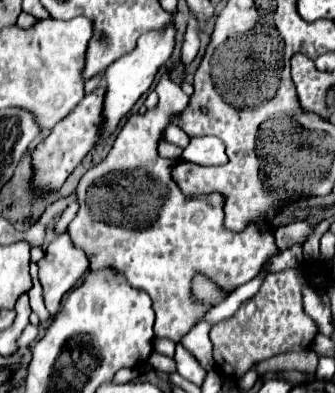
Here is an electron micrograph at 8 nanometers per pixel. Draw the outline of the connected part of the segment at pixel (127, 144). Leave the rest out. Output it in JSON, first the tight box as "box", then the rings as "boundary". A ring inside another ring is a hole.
{"box":[68,59,276,341],"boundary":[[[178,59],[172,69],[168,69],[162,79],[158,81],[155,91],[158,91],[158,105],[154,109],[148,109],[144,115],[132,115],[122,131],[118,133],[112,151],[108,157],[92,167],[78,185],[78,203],[80,211],[74,217],[74,221],[68,225],[68,235],[72,243],[82,249],[90,261],[90,269],[106,269],[112,267],[120,275],[126,277],[126,281],[134,289],[142,289],[150,295],[152,307],[156,313],[154,333],[156,337],[168,337],[172,341],[180,341],[182,335],[186,335],[198,319],[210,309],[206,305],[196,303],[190,297],[190,281],[196,271],[206,273],[212,281],[222,285],[226,291],[234,291],[236,287],[244,285],[252,277],[256,277],[258,269],[262,269],[264,261],[276,251],[274,245],[274,233],[272,231],[258,231],[256,227],[246,227],[244,233],[230,233],[224,231],[222,219],[224,219],[224,199],[218,193],[210,193],[206,197],[186,197],[172,181],[170,177],[170,165],[174,165],[172,159],[162,159],[156,151],[156,143],[160,139],[160,133],[170,125],[172,117],[184,110],[188,105],[188,95],[180,89],[178,83],[172,81],[172,73],[176,67],[182,67],[182,61]]]}

